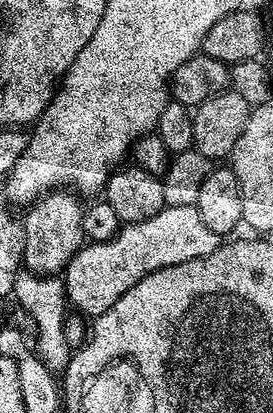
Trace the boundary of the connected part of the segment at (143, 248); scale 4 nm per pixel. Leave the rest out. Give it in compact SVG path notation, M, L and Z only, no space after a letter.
M166 205L158 215L149 220L122 226L117 235L107 241L82 246L77 256L65 266L63 272L66 300L72 306L74 303L83 314L89 315L88 317L96 317L107 309L111 309L111 305L115 305L115 301L119 301L119 297L123 297L123 293L127 293L139 281L143 281L143 277L147 277L159 269L167 269L171 265L183 265L183 261L195 261L195 257L207 257L207 253L215 253L215 249L221 246L222 242L222 236L207 229L203 217L199 217L196 206L171 207Z

